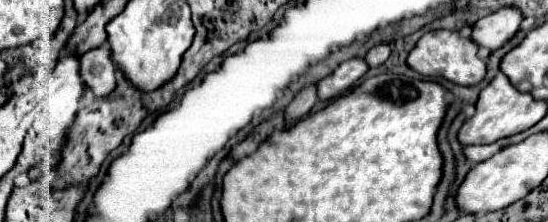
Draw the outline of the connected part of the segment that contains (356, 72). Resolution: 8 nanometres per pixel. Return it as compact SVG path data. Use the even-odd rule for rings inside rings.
M353 57L349 61L343 61L337 65L335 71L331 71L327 77L319 81L319 97L323 101L329 101L337 95L343 95L347 89L351 89L365 73L369 71L369 65L365 63L365 57Z

